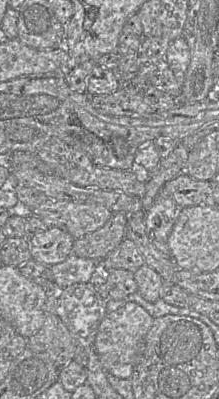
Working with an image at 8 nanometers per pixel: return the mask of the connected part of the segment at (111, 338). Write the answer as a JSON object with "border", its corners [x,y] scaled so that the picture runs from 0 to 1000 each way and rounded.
{"border":[[[584,757],[466,802],[434,850],[438,880],[489,935],[548,950],[594,950],[612,930],[621,892],[699,815],[703,797],[635,762]]]}

